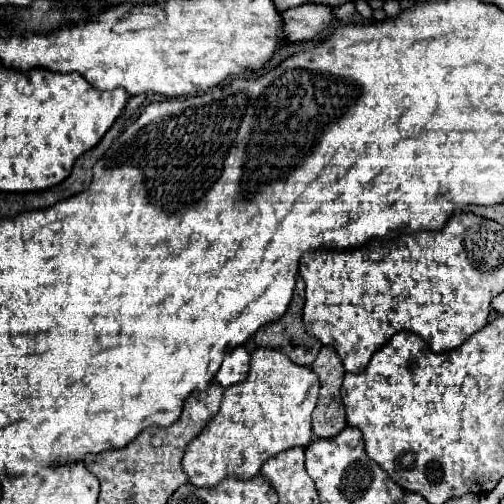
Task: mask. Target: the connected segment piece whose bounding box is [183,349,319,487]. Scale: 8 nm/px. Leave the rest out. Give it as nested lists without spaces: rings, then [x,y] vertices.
[[[255,349],[247,379],[223,391],[219,413],[185,449],[183,471],[189,475],[189,483],[213,487],[227,475],[251,479],[269,457],[297,445],[307,447],[313,439],[311,413],[317,393],[319,377],[311,367],[293,365],[277,349]]]

